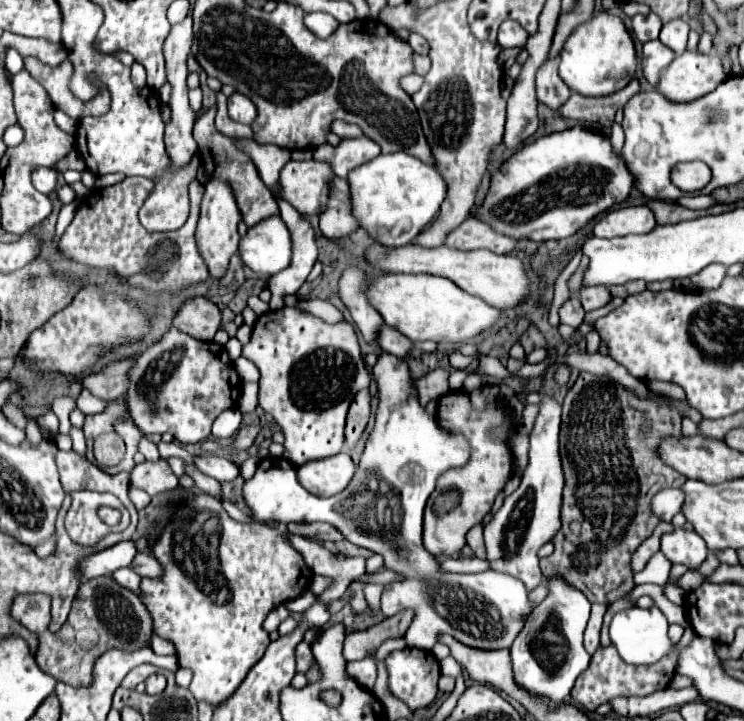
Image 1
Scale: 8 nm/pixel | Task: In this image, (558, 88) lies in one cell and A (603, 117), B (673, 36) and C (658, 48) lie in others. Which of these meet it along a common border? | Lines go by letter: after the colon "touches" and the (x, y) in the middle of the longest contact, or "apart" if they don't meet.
A: touches (566, 101)
B: apart
C: apart

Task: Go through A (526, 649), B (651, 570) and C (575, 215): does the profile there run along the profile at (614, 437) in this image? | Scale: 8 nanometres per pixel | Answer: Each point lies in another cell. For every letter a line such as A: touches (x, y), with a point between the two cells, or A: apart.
A: touches (570, 584)
B: touches (633, 579)
C: apart

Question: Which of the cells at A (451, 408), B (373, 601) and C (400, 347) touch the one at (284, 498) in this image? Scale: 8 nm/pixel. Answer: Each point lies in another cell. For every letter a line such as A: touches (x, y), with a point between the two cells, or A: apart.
A: touches (437, 478)
B: touches (379, 606)
C: touches (392, 354)

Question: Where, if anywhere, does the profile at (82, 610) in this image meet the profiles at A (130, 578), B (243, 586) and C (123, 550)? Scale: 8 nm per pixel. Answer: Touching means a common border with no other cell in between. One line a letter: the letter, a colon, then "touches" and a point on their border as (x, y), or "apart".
A: touches (122, 585)
B: touches (149, 613)
C: touches (95, 576)

